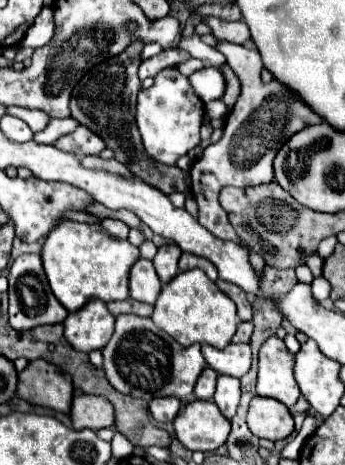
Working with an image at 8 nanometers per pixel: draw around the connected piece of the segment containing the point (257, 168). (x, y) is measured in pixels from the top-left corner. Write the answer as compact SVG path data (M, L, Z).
M225 41L219 47L219 51L225 55L227 65L239 77L241 95L231 115L227 115L225 119L223 137L217 143L209 145L203 151L203 157L199 157L193 163L189 171L191 173L191 193L195 201L199 203L199 223L219 239L241 243L241 239L237 237L235 229L231 227L227 219L227 213L219 205L219 191L227 185L251 187L255 179L273 179L273 159L279 147L287 143L285 139L299 133L301 129L309 125L323 123L323 117L311 111L311 107L307 107L307 103L303 103L303 99L299 99L299 95L289 91L289 87L285 87L283 83L275 79L271 83L261 81L261 75L259 75L261 55L257 49L247 49L245 45L235 45L235 43Z

